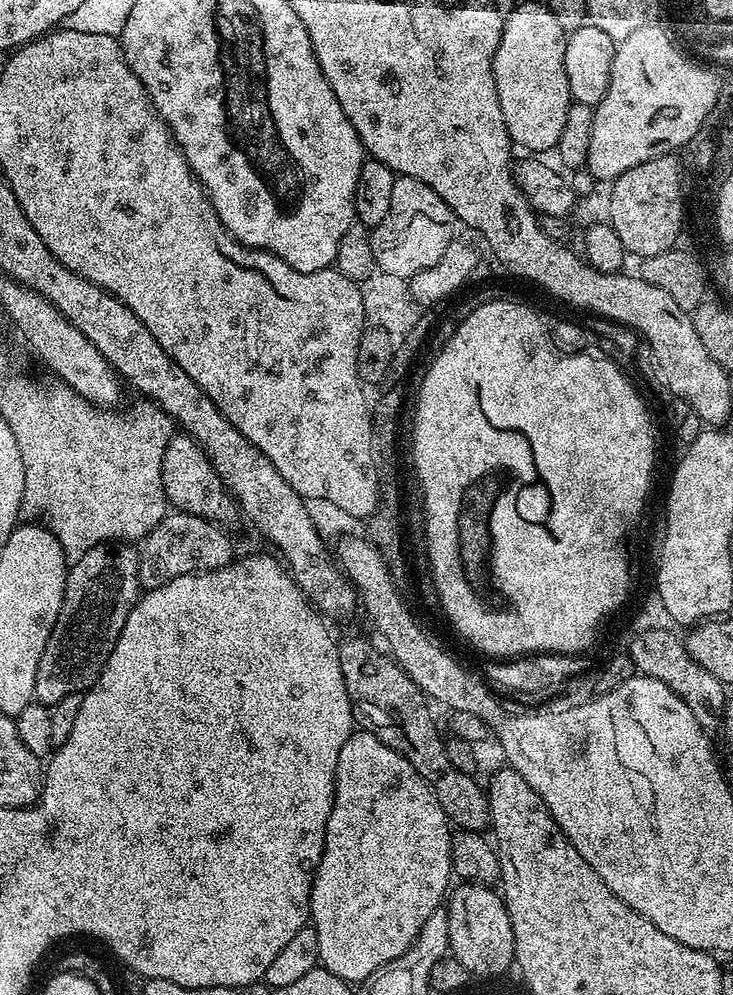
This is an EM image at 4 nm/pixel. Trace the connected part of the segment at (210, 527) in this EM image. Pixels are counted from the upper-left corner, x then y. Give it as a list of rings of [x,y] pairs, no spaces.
[[[173,511],[164,516],[138,548],[140,561],[136,577],[140,579],[141,589],[157,588],[179,576],[213,572],[231,564],[232,540],[220,528],[223,527],[219,523],[185,512]]]

